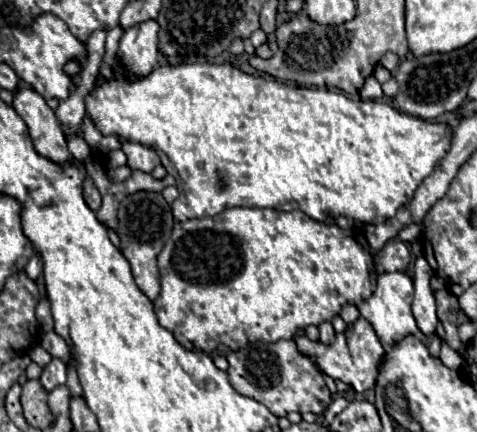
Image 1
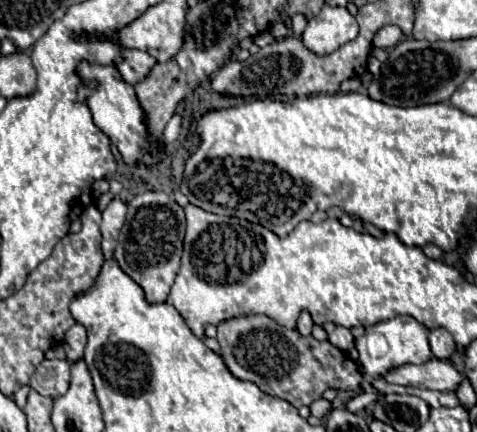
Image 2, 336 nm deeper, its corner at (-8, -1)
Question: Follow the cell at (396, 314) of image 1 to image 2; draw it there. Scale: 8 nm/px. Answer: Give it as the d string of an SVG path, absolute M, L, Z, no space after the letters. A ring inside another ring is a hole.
M396 315L394 319L380 321L368 331L382 333L388 341L388 353L378 359L360 359L360 371L372 377L384 375L388 369L414 363L420 365L432 357L428 345L428 329L410 315Z

